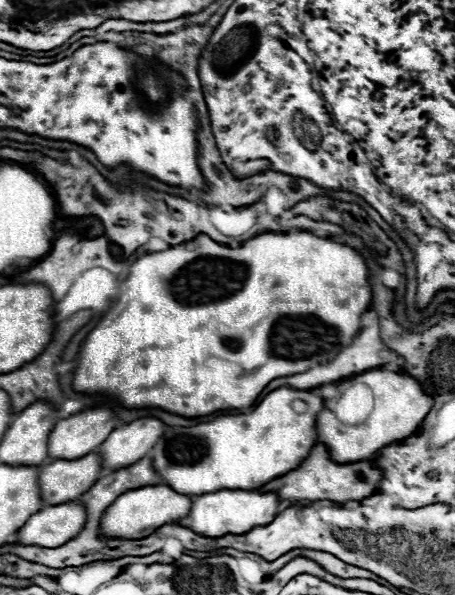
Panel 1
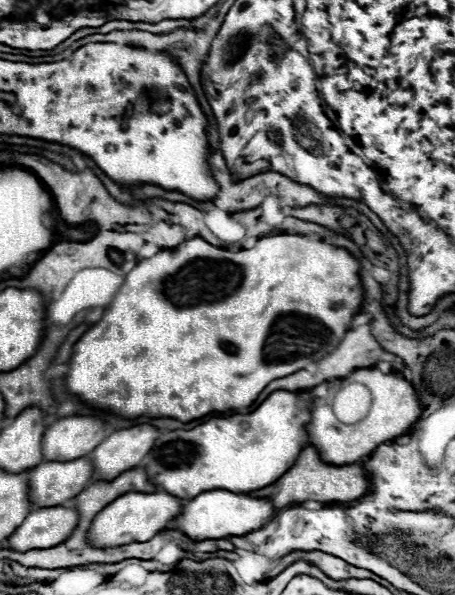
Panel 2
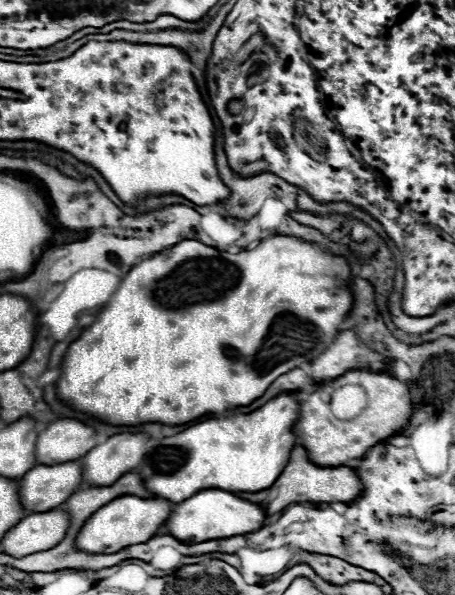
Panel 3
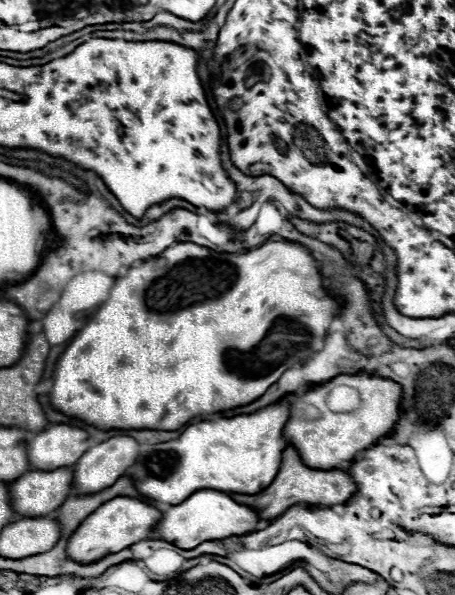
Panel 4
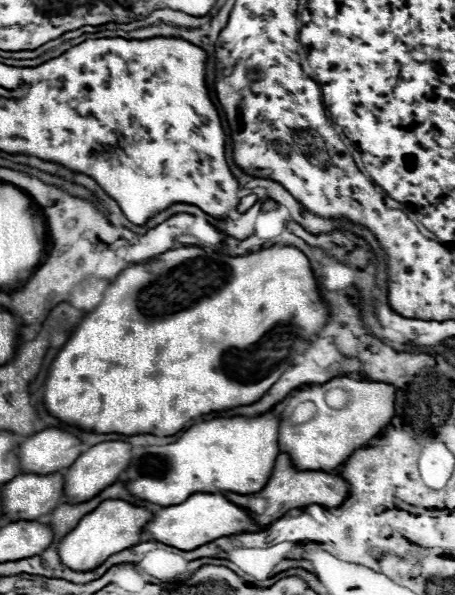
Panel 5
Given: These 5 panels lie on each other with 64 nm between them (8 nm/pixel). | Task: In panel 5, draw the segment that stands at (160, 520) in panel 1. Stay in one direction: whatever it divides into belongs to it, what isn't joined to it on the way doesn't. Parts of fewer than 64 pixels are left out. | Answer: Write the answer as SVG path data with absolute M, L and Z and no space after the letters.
M104 500L104 504L96 508L96 512L84 516L84 520L80 520L80 524L68 536L64 536L58 548L60 560L62 564L68 564L68 568L76 568L76 570L96 568L96 564L102 564L108 556L138 544L144 526L152 518L154 514L144 506L134 506L124 500Z

